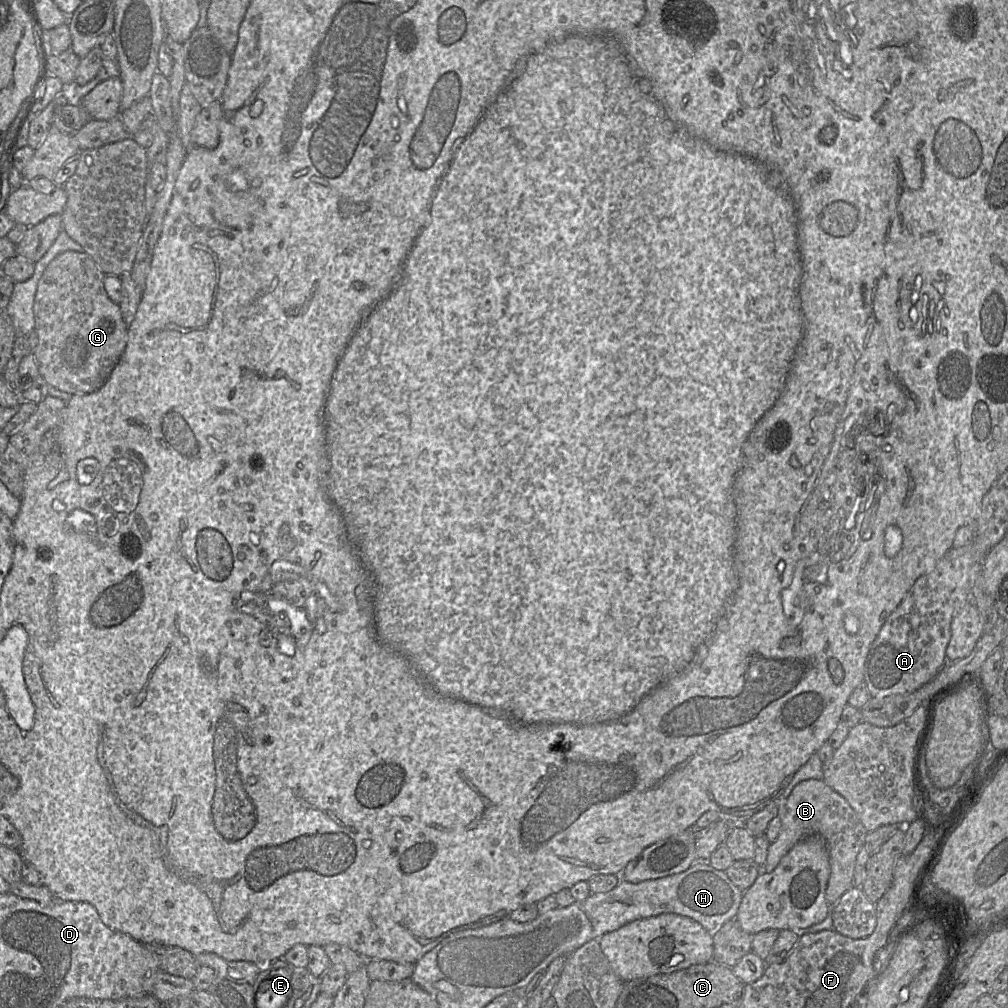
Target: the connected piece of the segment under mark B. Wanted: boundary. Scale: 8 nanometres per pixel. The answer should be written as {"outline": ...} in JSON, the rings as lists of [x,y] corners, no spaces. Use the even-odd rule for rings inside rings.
{"outline":[[[807,779],[798,783],[789,797],[777,802],[781,828],[777,839],[770,844],[761,873],[771,873],[790,849],[805,837],[820,836],[828,849],[830,876],[826,888],[826,900],[834,906],[841,896],[854,887],[853,877],[859,851],[864,846],[867,831],[847,800],[823,780]]]}

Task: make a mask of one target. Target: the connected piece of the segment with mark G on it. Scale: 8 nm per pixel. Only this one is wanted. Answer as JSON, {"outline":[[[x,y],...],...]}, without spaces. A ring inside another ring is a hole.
{"outline":[[[68,250],[48,264],[38,282],[34,301],[35,331],[39,338],[34,355],[38,370],[49,385],[71,395],[99,390],[111,375],[127,345],[127,324],[120,306],[106,293],[104,276],[86,252]]]}

